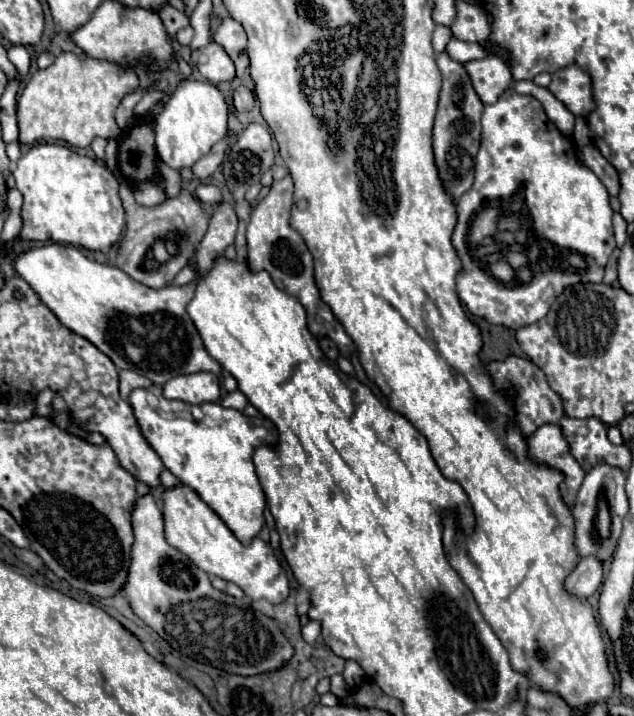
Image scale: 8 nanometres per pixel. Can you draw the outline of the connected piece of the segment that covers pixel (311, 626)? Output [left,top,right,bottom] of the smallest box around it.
[302,620,320,644]

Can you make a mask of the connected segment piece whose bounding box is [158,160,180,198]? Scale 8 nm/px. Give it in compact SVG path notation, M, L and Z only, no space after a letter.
M158 160L158 170L164 176L164 180L168 182L168 196L174 198L180 192L180 172L178 170L172 170L162 160Z

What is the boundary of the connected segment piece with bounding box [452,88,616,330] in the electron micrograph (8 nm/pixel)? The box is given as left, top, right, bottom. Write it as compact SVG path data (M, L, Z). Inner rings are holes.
M508 88L498 102L488 104L482 114L482 138L480 138L480 150L474 164L474 184L472 188L460 196L458 200L458 224L452 236L452 244L462 260L462 272L456 278L456 290L460 300L466 304L466 308L474 316L484 316L492 324L504 324L508 328L520 328L528 326L532 322L538 322L546 316L548 306L554 302L556 296L562 294L566 286L580 284L580 282L602 282L604 266L608 262L608 256L616 248L614 232L612 232L612 208L608 192L604 190L604 184L588 170L584 164L576 158L576 146L574 140L566 134L562 134L552 120L548 120L542 104L532 96L522 96L514 88ZM496 208L500 218L512 218L518 226L518 242L520 250L528 256L530 264L530 278L524 284L504 284L496 276L490 274L488 266L484 266L484 256L490 252L500 250L494 246L494 234L490 238L476 238L470 236L470 226L474 218L486 210ZM572 254L582 256L584 268L574 268L566 258Z

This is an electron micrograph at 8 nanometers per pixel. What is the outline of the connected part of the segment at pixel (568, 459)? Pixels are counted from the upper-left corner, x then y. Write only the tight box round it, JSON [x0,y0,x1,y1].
[530,424,584,502]

